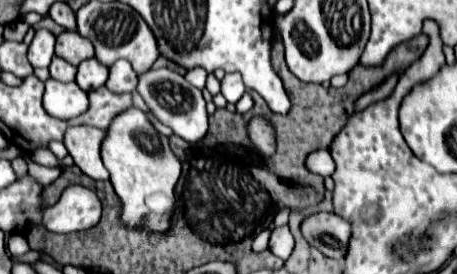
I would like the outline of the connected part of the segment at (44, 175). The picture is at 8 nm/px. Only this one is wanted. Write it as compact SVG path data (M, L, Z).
M22 152L20 156L28 162L28 176L34 178L38 184L48 186L48 184L52 184L52 182L60 176L60 168L46 168L46 166L40 166L40 164L36 164L34 160L30 160L28 154L24 154L24 152Z

